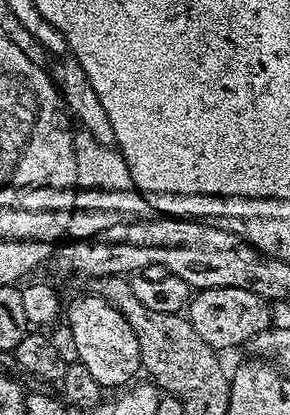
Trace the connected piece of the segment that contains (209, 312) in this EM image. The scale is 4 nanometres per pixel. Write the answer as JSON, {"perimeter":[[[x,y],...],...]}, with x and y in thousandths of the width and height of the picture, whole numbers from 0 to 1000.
{"perimeter":[[[717,694],[659,716],[648,764],[662,790],[734,843],[776,848],[803,834],[845,836],[883,812],[934,790],[934,730],[855,694]]]}

